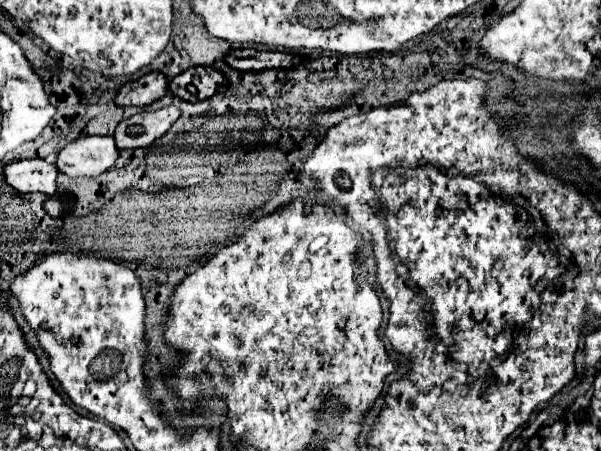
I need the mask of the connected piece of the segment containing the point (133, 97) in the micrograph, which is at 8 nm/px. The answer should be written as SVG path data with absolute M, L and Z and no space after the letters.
M151 72L135 82L127 82L117 98L115 104L119 106L147 106L155 100L163 98L169 92L169 78L161 72Z

